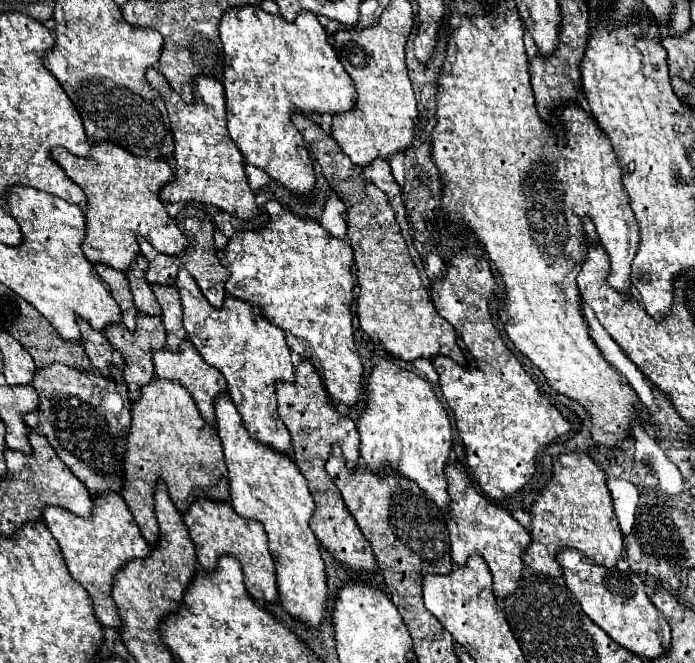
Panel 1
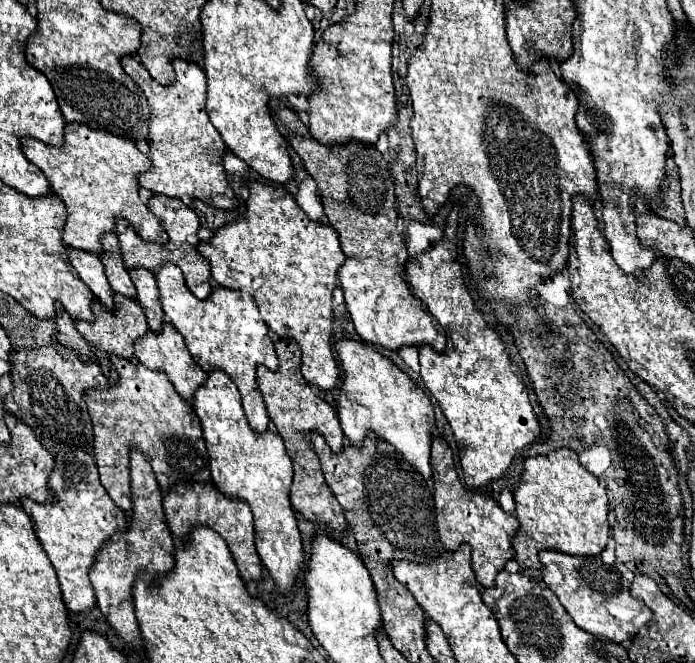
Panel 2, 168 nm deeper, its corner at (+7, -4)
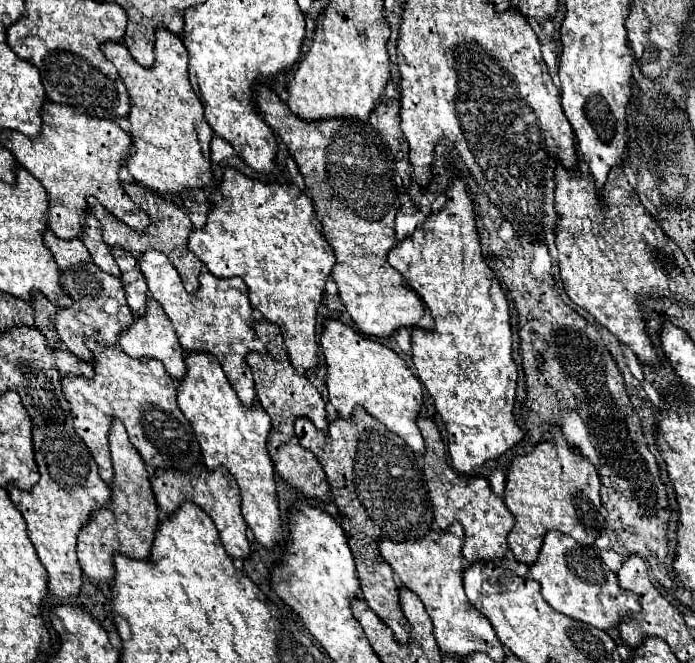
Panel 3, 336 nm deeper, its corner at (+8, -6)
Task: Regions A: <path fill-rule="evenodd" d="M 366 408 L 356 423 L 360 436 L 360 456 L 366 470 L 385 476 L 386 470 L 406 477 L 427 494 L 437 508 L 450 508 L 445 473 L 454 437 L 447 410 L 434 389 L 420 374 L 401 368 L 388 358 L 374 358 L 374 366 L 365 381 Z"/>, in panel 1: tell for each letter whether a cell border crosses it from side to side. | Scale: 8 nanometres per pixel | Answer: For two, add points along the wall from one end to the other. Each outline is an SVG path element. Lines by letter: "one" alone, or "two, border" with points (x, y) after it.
A: one

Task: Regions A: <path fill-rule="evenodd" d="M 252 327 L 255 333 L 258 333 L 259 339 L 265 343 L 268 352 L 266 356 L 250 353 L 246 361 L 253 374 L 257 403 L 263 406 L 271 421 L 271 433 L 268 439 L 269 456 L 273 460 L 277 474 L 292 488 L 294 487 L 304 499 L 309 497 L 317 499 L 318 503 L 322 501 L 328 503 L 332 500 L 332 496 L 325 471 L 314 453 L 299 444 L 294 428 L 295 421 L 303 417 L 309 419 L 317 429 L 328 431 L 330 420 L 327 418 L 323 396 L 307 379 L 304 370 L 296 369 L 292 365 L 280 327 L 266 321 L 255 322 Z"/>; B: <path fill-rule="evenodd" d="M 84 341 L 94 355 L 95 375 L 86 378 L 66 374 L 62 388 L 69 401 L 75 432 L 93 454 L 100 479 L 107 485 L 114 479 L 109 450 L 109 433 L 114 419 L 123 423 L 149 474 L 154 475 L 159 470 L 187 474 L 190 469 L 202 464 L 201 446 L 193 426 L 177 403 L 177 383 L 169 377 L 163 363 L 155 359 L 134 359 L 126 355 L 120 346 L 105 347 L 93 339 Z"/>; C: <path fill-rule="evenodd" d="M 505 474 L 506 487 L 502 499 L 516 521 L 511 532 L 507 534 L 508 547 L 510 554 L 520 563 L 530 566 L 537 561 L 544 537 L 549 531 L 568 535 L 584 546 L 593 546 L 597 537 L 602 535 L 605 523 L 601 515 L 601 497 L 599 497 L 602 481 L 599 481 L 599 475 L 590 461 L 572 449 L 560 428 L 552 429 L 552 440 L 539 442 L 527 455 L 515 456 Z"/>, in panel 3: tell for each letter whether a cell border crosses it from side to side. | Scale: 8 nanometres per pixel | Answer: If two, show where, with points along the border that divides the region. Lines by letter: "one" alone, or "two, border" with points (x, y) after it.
A: one
B: one
C: one

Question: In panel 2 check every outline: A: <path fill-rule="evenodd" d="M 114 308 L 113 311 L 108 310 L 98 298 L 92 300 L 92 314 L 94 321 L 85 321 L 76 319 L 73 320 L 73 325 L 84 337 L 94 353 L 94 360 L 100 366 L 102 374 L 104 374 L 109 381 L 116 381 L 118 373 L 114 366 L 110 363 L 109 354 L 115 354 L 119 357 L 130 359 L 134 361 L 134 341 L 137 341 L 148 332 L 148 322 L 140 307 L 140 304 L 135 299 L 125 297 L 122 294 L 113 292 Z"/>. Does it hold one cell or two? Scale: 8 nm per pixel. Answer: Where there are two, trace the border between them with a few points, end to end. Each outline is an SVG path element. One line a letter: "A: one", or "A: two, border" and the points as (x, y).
A: one

